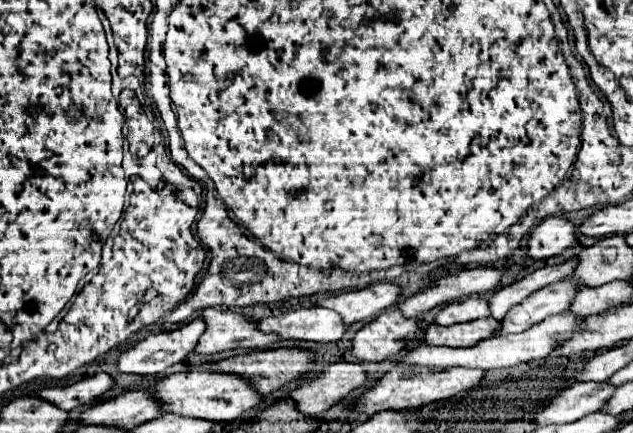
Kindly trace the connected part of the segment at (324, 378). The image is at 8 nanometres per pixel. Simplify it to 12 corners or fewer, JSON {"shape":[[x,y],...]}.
{"shape":[[333,363],[289,391],[303,415],[327,411],[365,381],[359,363]]}

